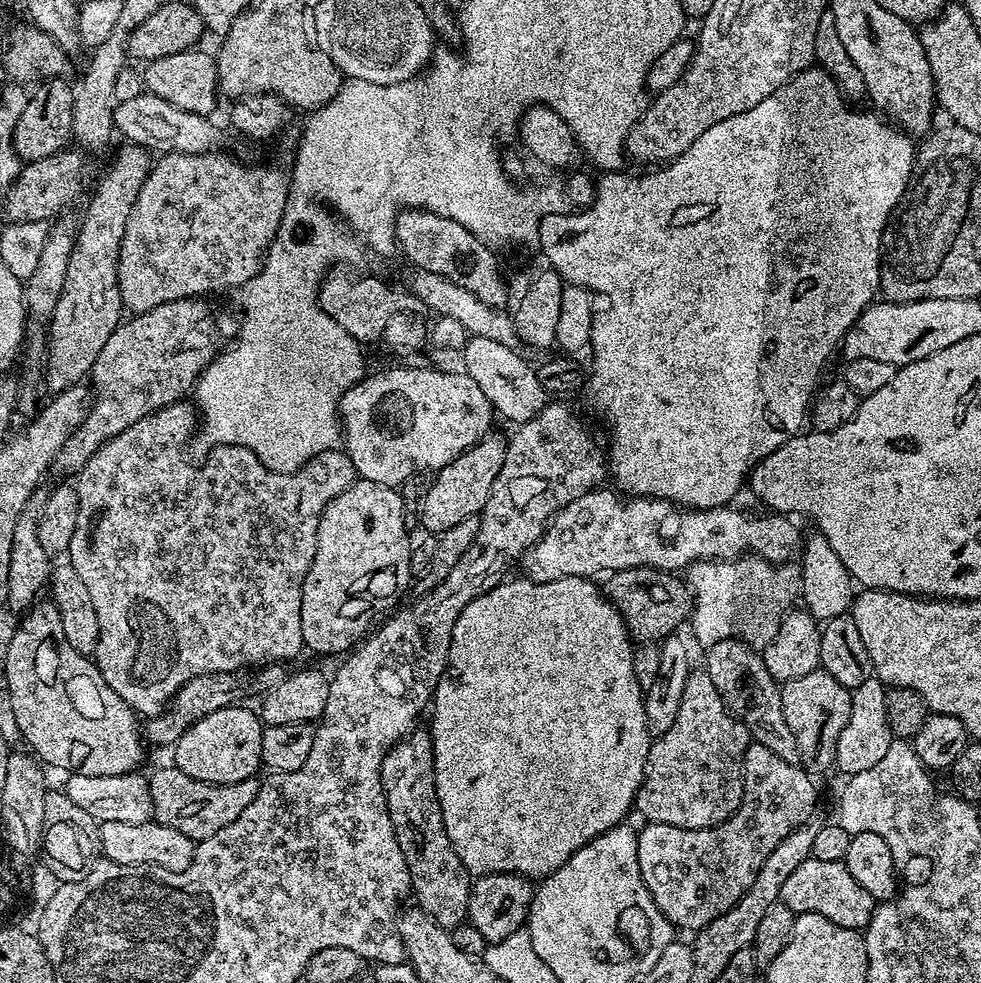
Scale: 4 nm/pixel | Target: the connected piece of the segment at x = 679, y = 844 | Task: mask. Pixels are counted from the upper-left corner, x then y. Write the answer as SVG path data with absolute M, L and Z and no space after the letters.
M752 742L744 755L742 802L729 820L717 828L679 828L648 823L646 830L638 833L638 870L642 870L642 882L646 882L646 890L650 890L665 918L677 929L699 930L737 904L742 894L750 890L754 878L758 878L758 870L762 870L762 862L770 858L774 846L815 817L812 815L816 812L816 788L812 780L799 764L785 762L774 750L766 750L764 744Z

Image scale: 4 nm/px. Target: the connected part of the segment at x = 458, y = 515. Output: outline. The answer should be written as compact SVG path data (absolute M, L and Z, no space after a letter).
M496 435L485 436L433 475L430 494L426 494L424 508L418 514L418 520L428 527L429 533L445 532L450 526L462 522L462 518L480 515L486 506L486 498L490 498L490 486L494 486L494 478L498 478L498 470L502 470L502 462L506 462L508 441L503 435Z

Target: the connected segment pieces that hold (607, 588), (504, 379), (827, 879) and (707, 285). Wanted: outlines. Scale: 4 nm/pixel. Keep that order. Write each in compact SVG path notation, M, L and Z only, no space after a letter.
M660 568L618 570L607 577L602 591L620 612L628 634L636 642L660 642L673 635L680 623L692 614L692 594L679 575Z
M469 335L465 342L462 355L464 355L463 371L468 373L474 382L486 394L493 409L504 416L509 416L515 422L529 420L536 416L544 408L546 393L536 377L536 368L528 364L516 364L515 347L504 346L499 342L491 341L490 338Z
M809 859L786 878L780 891L779 903L790 906L794 913L822 914L822 918L830 918L830 922L838 922L838 926L863 930L868 927L878 901L866 890L857 879L846 870L843 860L838 862L822 862Z
M813 66L800 72L794 79L787 80L782 87L774 90L774 94L770 94L770 98L762 98L762 102L758 102L758 106L750 106L750 110L742 110L742 114L734 114L734 118L714 122L714 126L710 126L710 130L705 130L698 138L694 138L694 142L690 142L690 150L686 150L678 159L669 160L655 170L645 171L648 172L645 176L636 176L633 180L628 180L628 176L624 172L605 171L603 173L604 181L596 184L594 201L595 207L597 209L600 207L600 216L595 216L595 211L592 210L572 214L576 216L557 215L555 217L556 232L548 232L549 223L547 221L539 224L537 245L544 251L545 258L552 263L549 264L551 271L557 272L565 284L577 284L587 288L593 294L601 292L608 299L609 308L605 312L604 309L597 311L594 318L590 341L590 353L592 352L593 360L592 368L590 364L590 371L586 376L586 393L588 392L593 406L604 415L604 420L608 423L608 436L612 441L607 441L606 456L610 461L611 479L616 479L615 487L621 493L628 496L653 496L655 500L668 500L681 508L723 508L735 501L732 499L739 494L743 484L745 487L746 481L751 477L752 470L757 464L762 463L770 454L774 454L774 450L778 450L778 446L782 446L791 436L801 435L802 429L805 427L803 424L806 424L809 419L812 402L817 395L818 385L821 383L820 371L827 366L828 359L835 352L837 355L844 335L856 325L856 319L864 313L864 309L869 304L877 299L880 292L880 258L884 246L884 227L887 226L898 202L904 197L904 191L908 188L912 177L912 167L916 161L917 145L914 143L913 137L900 131L895 124L875 111L855 112L852 108L855 107L844 99L840 87L832 79L831 74L819 66Z

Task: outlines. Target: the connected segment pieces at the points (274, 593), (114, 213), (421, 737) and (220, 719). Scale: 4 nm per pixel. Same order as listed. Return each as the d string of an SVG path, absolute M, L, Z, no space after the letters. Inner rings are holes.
M191 403L166 405L157 412L138 418L138 422L126 426L126 430L110 438L90 458L90 462L86 462L86 466L80 469L74 480L78 494L78 526L74 526L74 538L70 538L66 556L74 570L82 574L82 582L86 582L90 590L90 599L94 601L94 614L98 614L98 646L94 653L96 668L102 674L102 678L106 678L110 690L114 690L114 694L125 700L133 712L144 718L157 716L159 712L164 711L175 692L186 682L190 682L192 676L211 672L240 672L253 666L267 666L292 660L299 652L305 651L302 638L302 586L314 562L318 546L318 522L326 506L358 479L356 467L347 451L336 446L310 458L301 468L277 470L267 468L254 453L246 450L244 444L218 444L209 451L212 453L205 458L204 465L195 468L184 457L184 447L187 446L192 431L196 432L197 428L198 412ZM96 480L140 480L140 484L152 484L152 492L148 492L148 496L152 496L152 508L156 508L156 504L164 504L164 500L156 500L156 480L228 480L228 512L152 512L152 516L132 516L132 512L128 512L128 516L96 516ZM276 528L280 528L280 545L276 545ZM272 571L280 572L280 576L268 576L268 572Z
M124 142L121 145L121 148L113 154L108 169L101 174L100 181L97 182L96 189L88 200L88 209L80 220L80 229L78 227L75 229L76 246L70 254L70 266L66 266L66 282L62 286L58 306L54 306L52 319L46 325L46 363L42 369L42 380L43 383L48 383L49 393L52 394L81 383L91 373L94 358L98 358L102 346L106 346L106 338L114 334L126 312L118 286L120 247L126 234L126 222L130 218L130 210L138 198L138 190L142 190L142 182L146 182L148 171L152 169L154 156L147 148L138 144Z
M417 726L396 742L382 758L382 786L390 810L390 822L402 846L406 866L410 870L411 895L427 916L438 926L449 930L468 919L468 899L473 877L458 858L456 847L446 834L442 822L442 806L436 797L434 778L434 746L427 727Z
M229 706L206 714L198 722L188 725L188 729L178 738L171 749L171 763L182 774L198 778L198 782L211 784L237 784L243 780L253 779L262 765L262 734L265 725L259 715L244 706Z

